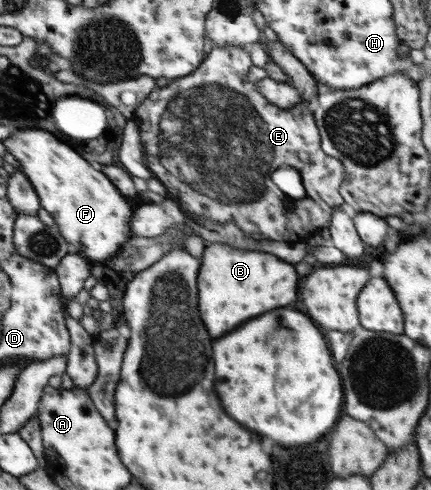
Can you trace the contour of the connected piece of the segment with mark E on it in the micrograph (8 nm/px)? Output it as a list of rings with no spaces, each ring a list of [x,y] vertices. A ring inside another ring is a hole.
[[[214,46],[193,74],[170,80],[164,87],[156,86],[150,92],[150,96],[137,108],[133,120],[140,132],[146,165],[167,189],[167,198],[172,199],[181,208],[187,208],[183,212],[205,216],[217,224],[233,222],[237,224],[237,228],[241,228],[241,232],[247,238],[253,238],[253,240],[301,243],[319,234],[323,228],[329,227],[336,208],[347,208],[341,193],[341,186],[346,180],[345,165],[341,160],[327,156],[322,148],[321,130],[307,102],[302,100],[291,109],[281,109],[275,104],[270,104],[258,86],[247,86],[244,78],[248,76],[253,65],[250,52],[247,52],[244,47]],[[281,167],[293,167],[300,172],[306,190],[305,198],[299,200],[281,198],[287,194],[279,192],[275,186],[273,186],[275,192],[271,188],[265,190],[267,172],[273,172]],[[263,190],[271,192],[271,196],[275,198],[261,198]]]

